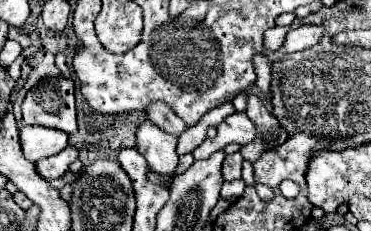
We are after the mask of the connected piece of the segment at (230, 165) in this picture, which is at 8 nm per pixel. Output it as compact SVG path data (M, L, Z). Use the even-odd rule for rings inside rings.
M240 153L226 155L226 159L224 159L224 167L222 167L224 181L234 181L234 179L240 179L242 161L244 161L244 159L242 159L242 155L240 155Z

